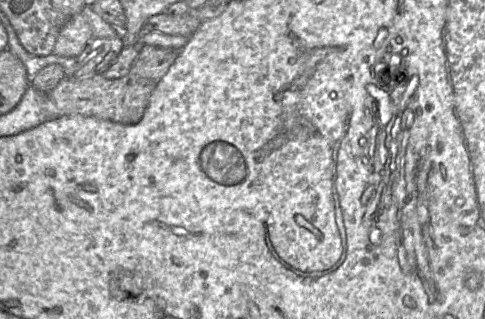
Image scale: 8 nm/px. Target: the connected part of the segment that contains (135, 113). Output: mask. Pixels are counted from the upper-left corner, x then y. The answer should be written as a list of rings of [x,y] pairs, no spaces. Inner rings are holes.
[[[144,44],[141,45],[129,73],[123,77],[107,79],[102,74],[88,78],[65,76],[48,93],[56,108],[57,117],[83,115],[121,124],[138,123],[143,117],[153,90],[174,63],[179,51]]]

